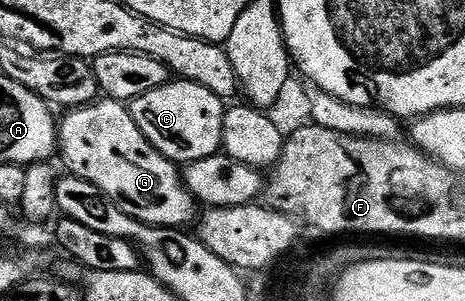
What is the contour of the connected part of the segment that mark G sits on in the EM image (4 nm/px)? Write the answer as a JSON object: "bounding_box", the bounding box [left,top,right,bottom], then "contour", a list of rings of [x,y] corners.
{"bounding_box":[58,98,198,230],"contour":[[[97,98],[92,101],[90,104],[83,104],[80,108],[73,108],[71,110],[65,111],[63,113],[63,118],[59,121],[58,124],[58,156],[59,159],[64,159],[64,164],[71,175],[82,178],[86,182],[90,182],[94,186],[98,186],[98,190],[102,190],[102,194],[108,197],[109,200],[116,201],[116,204],[123,210],[123,212],[128,215],[130,218],[134,218],[138,222],[143,224],[150,224],[154,228],[174,228],[177,230],[183,229],[184,224],[191,225],[193,221],[197,219],[198,211],[198,201],[194,199],[192,195],[188,192],[187,188],[184,187],[182,183],[182,172],[177,165],[173,164],[172,161],[166,159],[164,155],[157,150],[147,138],[142,134],[142,130],[138,130],[138,126],[134,122],[131,111],[121,101],[118,100],[109,100],[107,98]]]}

